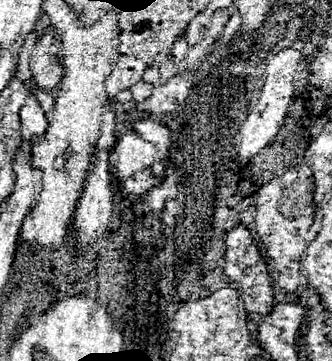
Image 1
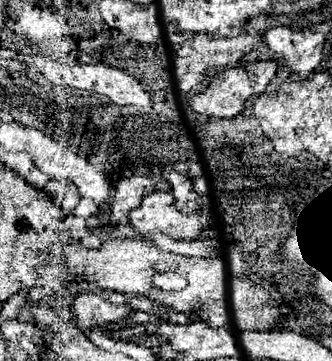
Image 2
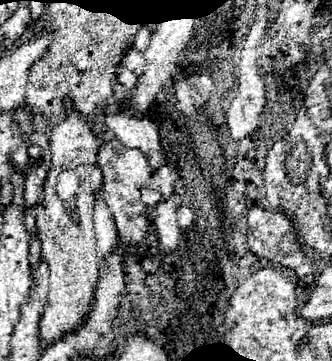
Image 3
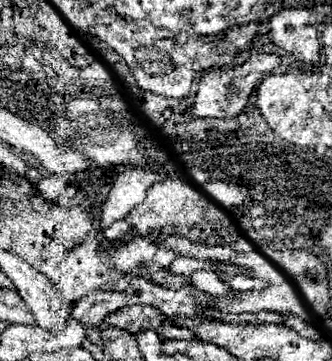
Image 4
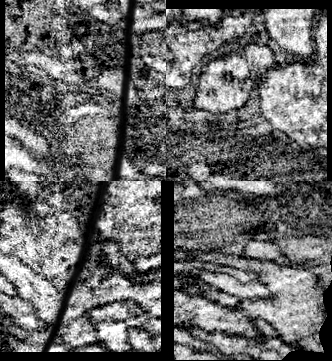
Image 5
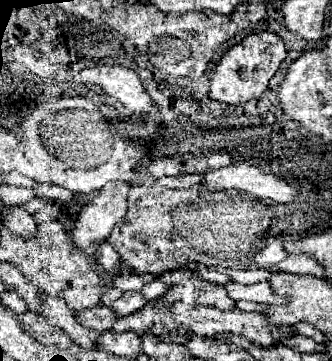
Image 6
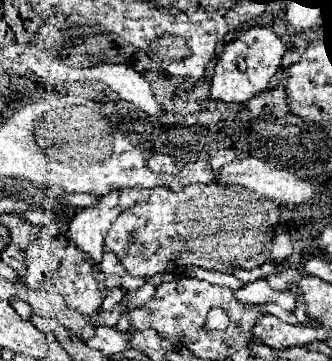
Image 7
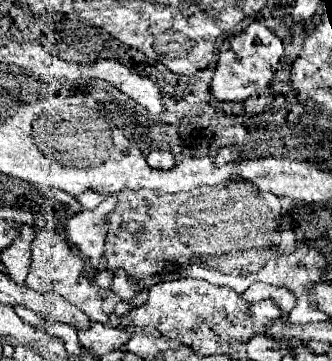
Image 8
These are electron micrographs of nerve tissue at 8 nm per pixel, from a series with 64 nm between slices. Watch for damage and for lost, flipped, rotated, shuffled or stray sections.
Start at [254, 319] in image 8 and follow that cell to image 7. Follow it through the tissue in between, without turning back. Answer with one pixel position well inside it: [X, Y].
[178, 310]

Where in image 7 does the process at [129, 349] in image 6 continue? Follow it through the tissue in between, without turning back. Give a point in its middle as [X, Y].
[110, 341]

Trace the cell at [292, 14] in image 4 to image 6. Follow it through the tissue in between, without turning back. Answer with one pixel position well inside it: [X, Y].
[305, 16]

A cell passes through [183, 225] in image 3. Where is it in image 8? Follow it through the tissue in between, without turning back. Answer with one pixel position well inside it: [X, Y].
[225, 156]

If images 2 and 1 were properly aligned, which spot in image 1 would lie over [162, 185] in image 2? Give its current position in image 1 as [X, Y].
[159, 163]

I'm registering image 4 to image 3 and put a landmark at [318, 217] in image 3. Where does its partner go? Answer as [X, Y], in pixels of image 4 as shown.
[211, 50]

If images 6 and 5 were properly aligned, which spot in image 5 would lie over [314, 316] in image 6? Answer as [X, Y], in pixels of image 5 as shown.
[315, 313]

